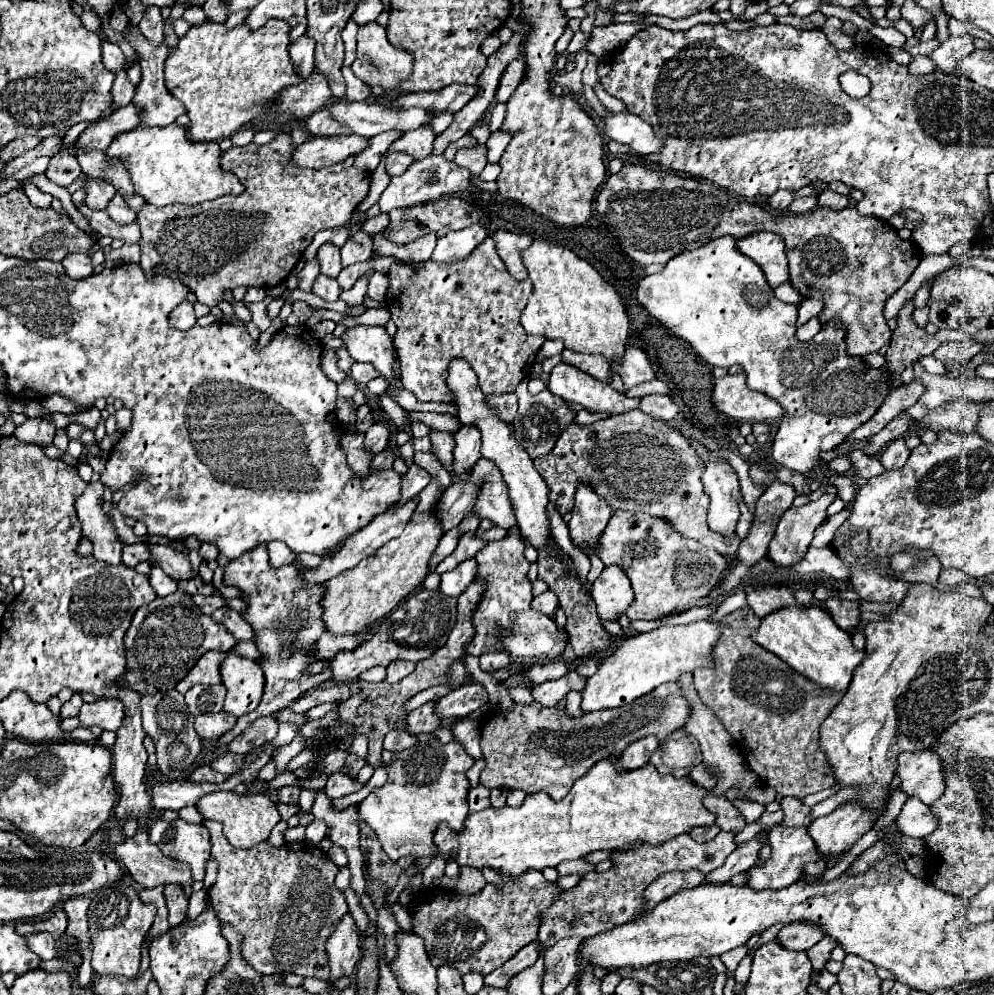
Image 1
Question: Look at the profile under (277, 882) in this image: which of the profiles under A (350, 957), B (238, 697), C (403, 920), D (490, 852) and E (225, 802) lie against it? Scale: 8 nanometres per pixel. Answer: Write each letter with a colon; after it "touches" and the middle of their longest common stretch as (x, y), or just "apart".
A: touches (325, 944)
B: apart
C: apart
D: apart
E: touches (226, 837)

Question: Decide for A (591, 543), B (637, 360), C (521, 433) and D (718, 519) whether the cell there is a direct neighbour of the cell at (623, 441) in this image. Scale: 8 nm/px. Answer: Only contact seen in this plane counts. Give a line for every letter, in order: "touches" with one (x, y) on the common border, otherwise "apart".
A: touches (594, 492)
B: apart
C: touches (555, 442)
D: touches (708, 507)

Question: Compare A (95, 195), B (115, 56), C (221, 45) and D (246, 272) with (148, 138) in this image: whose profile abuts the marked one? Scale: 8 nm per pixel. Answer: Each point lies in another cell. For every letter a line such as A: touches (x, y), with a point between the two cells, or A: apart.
A: apart
B: apart
C: touches (200, 141)
D: touches (207, 200)

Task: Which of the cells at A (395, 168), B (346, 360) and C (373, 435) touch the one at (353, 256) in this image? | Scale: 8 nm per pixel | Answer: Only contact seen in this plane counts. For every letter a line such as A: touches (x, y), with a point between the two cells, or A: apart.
A: apart
B: apart
C: apart

